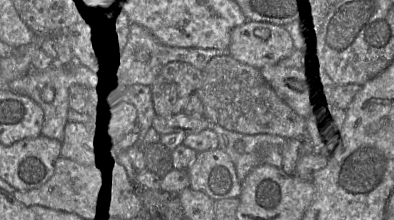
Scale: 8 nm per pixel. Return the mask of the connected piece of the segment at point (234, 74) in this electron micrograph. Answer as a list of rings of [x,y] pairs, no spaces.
[[[230,55],[213,57],[202,70],[202,82],[196,94],[204,105],[204,116],[228,130],[248,134],[279,135],[286,139],[307,134],[306,119],[284,102],[262,76],[260,69],[241,63]]]

